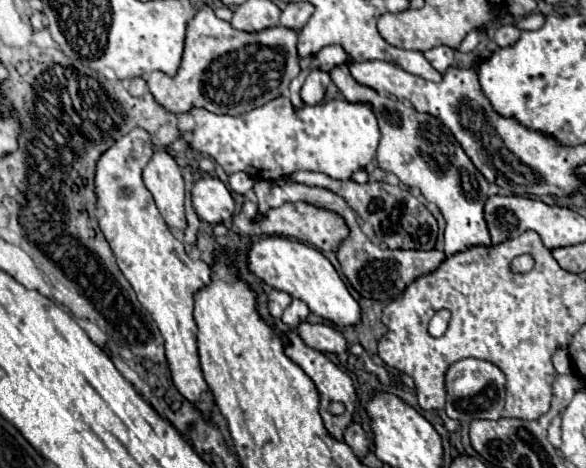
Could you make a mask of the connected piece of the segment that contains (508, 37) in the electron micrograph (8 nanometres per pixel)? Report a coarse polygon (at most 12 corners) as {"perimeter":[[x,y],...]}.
{"perimeter":[[504,23],[496,29],[494,41],[498,47],[514,45],[520,31],[512,23]]}

